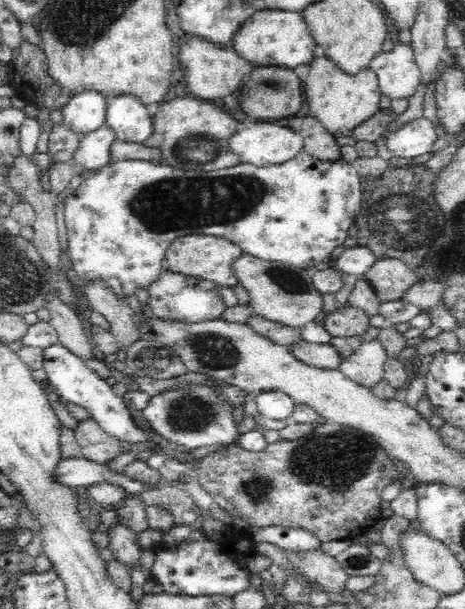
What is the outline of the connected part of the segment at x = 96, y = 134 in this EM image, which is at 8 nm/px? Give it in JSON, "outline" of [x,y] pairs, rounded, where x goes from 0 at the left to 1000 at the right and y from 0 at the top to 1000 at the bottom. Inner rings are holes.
{"outline":[[[228,204],[187,222],[176,222],[155,266],[194,281],[222,276],[239,266],[239,261],[234,261],[237,243],[247,228],[243,213],[237,213]]]}

